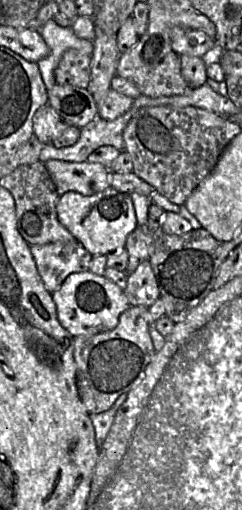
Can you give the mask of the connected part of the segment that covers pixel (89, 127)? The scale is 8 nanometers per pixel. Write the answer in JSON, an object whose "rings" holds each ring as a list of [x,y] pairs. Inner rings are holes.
{"rings":[[[132,103],[131,108],[126,113],[112,121],[97,116],[80,129],[80,137],[72,146],[55,148],[52,144],[45,144],[38,161],[42,163],[48,160],[84,162],[94,150],[101,146],[113,146],[123,151],[123,130],[136,113],[134,106]]]}

